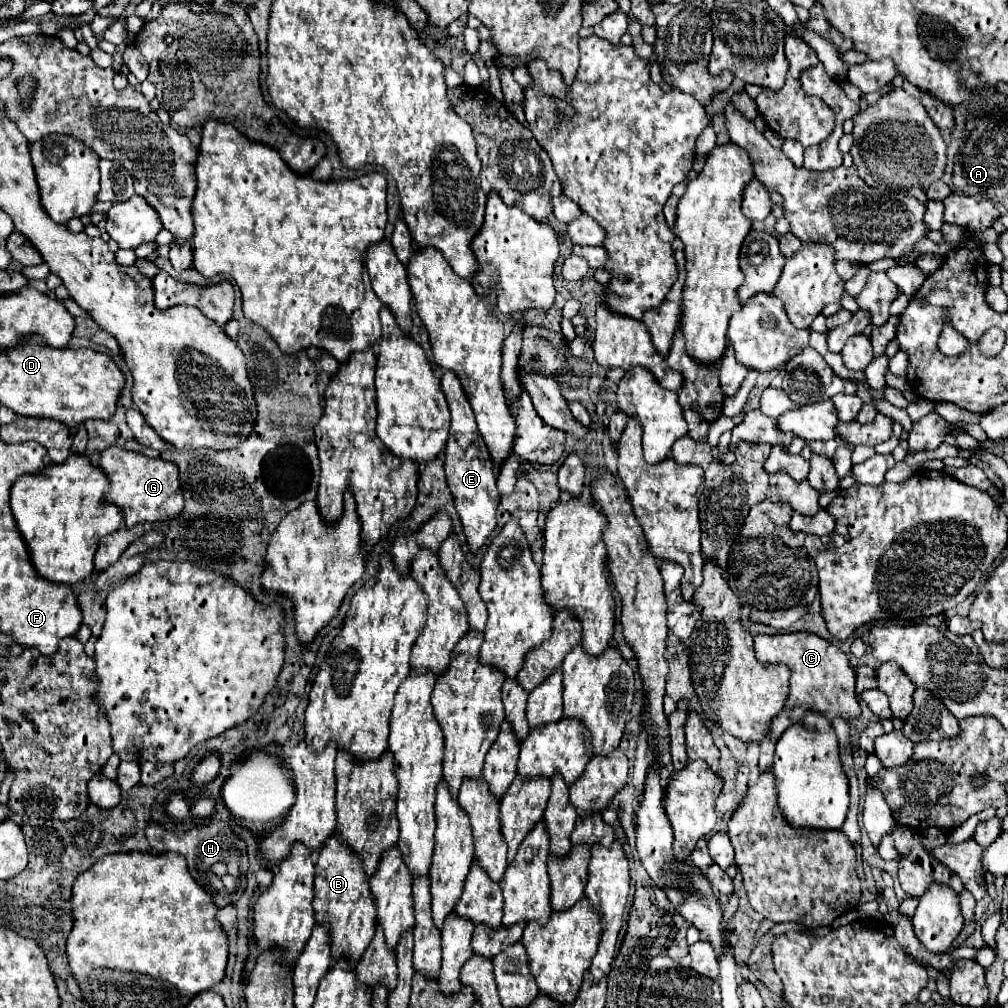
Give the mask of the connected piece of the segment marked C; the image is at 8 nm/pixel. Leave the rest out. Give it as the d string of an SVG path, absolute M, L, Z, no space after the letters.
M804 631L775 635L758 634L754 637L754 651L761 663L784 663L792 671L790 697L786 699L782 713L778 713L770 723L770 733L760 743L760 771L766 771L772 765L774 747L780 735L790 725L800 723L802 715L808 709L822 711L828 719L854 719L856 715L860 715L860 703L856 695L856 671L850 665L846 653L830 641Z

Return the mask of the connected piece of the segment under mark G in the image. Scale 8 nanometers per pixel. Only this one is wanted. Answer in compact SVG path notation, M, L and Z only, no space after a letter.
M110 445L108 449L102 451L98 465L106 471L112 483L106 501L122 509L126 527L134 527L136 523L154 523L180 515L184 507L184 497L182 497L182 485L180 485L176 463L164 459L150 459L142 453L134 453L118 445Z

